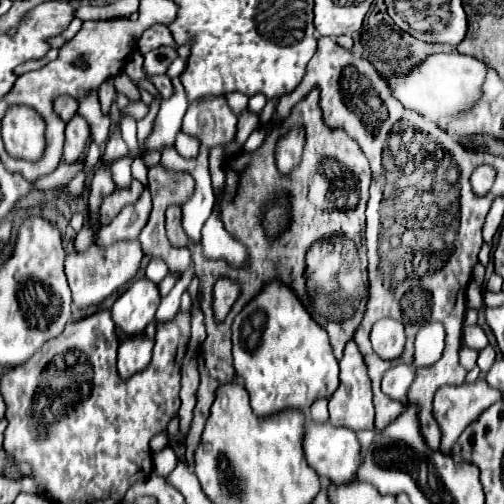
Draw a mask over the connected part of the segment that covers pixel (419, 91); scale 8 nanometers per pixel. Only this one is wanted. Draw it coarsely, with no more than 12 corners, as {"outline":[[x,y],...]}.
{"outline":[[453,51],[381,73],[431,121],[469,109],[487,65]]}

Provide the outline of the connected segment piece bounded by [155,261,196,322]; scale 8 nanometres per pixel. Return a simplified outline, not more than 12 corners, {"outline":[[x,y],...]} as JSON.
{"outline":[[194,263],[182,274],[161,303],[155,315],[168,321],[180,308],[181,295],[195,275]]}

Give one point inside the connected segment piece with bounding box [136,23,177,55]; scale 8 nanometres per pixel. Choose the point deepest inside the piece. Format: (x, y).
(158, 35)

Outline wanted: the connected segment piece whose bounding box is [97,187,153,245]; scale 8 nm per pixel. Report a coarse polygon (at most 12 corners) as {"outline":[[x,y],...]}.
{"outline":[[151,193],[99,229],[99,243],[137,239],[149,221]]}

